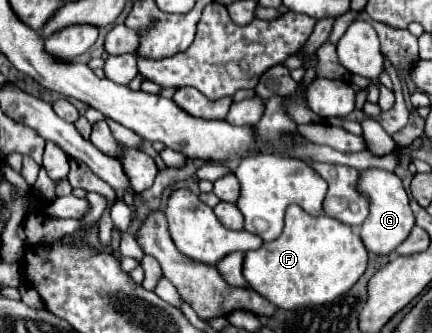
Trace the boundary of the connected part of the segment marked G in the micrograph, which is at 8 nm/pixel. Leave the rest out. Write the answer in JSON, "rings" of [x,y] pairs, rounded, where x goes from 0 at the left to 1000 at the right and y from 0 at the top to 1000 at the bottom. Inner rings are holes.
{"rings":[[[850,505],[831,517],[826,571],[854,595],[854,655],[840,667],[831,697],[845,745],[868,763],[910,763],[910,751],[947,709],[951,685],[961,679],[961,655],[947,625],[947,589],[928,541],[910,517],[882,505]]]}

